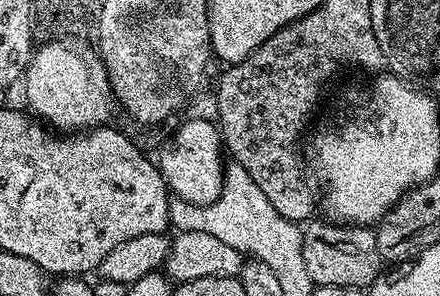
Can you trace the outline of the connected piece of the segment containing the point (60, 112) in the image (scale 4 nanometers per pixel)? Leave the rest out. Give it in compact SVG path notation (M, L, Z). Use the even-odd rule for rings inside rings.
M61 41L51 42L55 43L47 43L32 54L25 72L30 110L52 128L60 127L63 133L79 133L104 126L110 120L107 118L111 115L111 103L113 107L113 92L102 58L98 54L83 56L71 47L57 43Z

